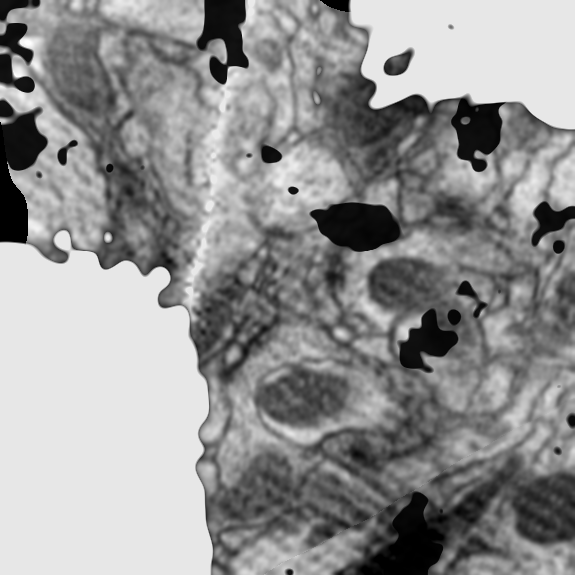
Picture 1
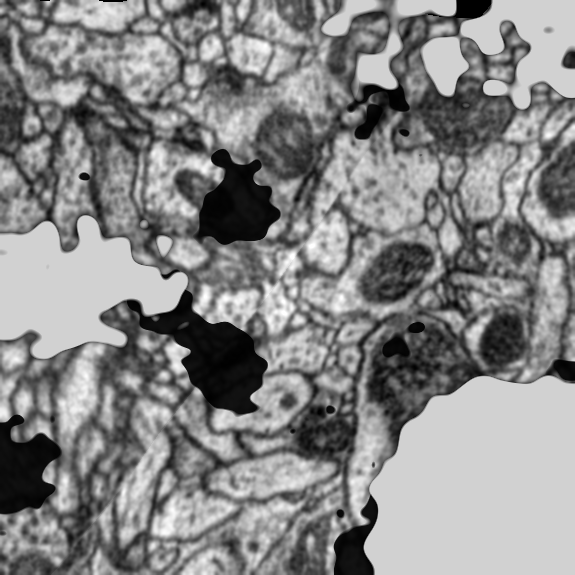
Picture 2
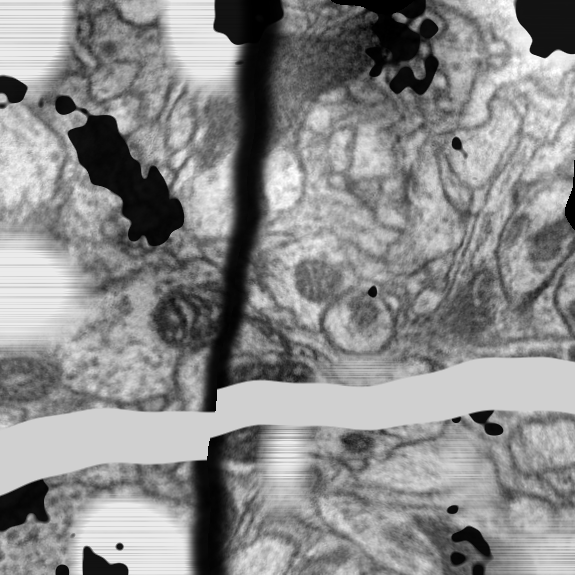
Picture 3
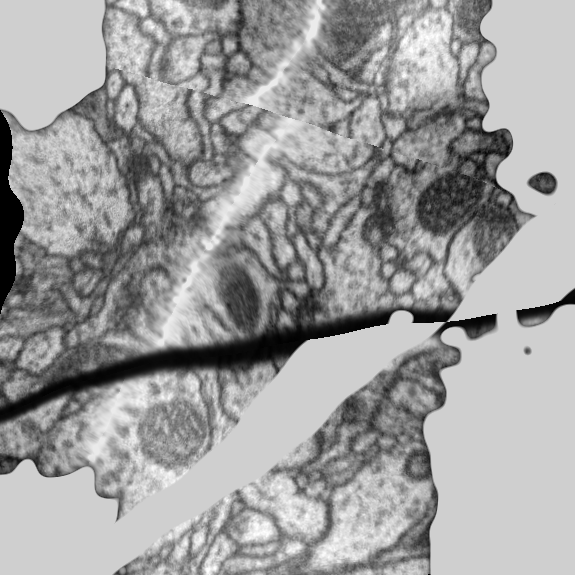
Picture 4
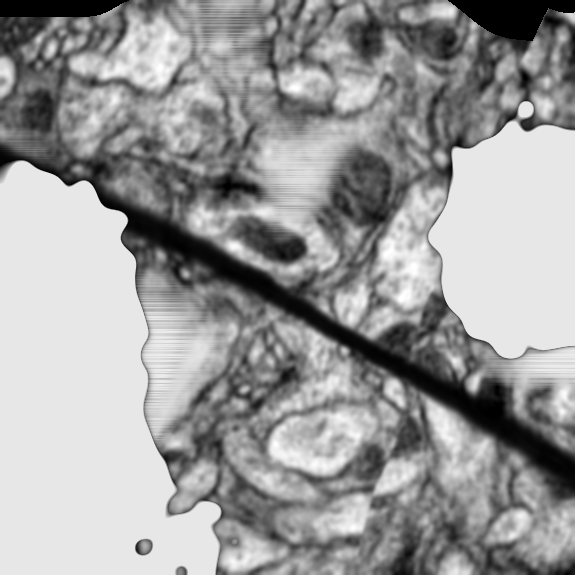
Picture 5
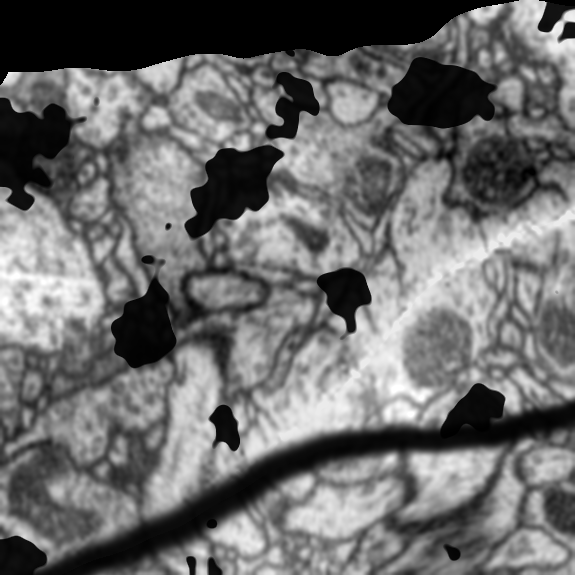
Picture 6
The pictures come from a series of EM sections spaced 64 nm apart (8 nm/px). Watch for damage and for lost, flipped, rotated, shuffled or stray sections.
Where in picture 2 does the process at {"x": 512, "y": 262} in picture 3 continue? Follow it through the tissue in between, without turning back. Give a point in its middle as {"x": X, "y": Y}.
{"x": 561, "y": 190}

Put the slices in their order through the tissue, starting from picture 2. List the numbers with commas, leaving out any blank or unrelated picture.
2, 5, 6, 4, 1, 3

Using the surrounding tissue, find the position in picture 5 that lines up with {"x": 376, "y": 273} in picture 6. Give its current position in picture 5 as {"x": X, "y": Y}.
{"x": 351, "y": 280}

